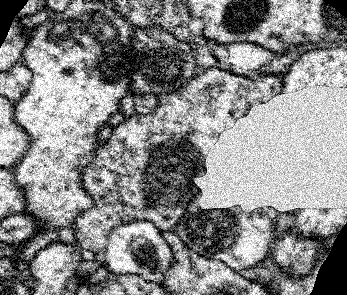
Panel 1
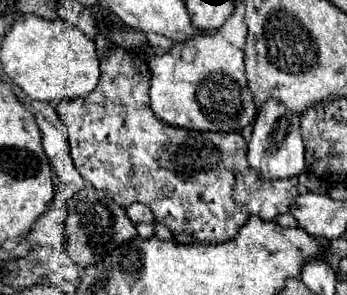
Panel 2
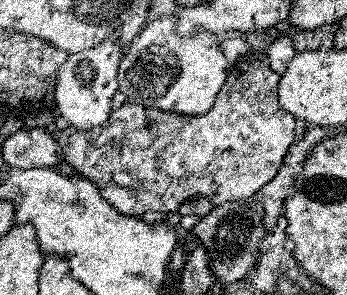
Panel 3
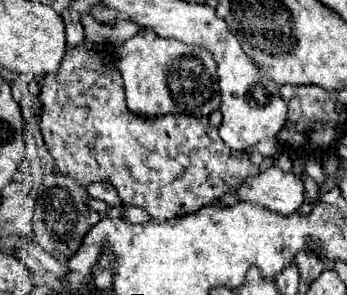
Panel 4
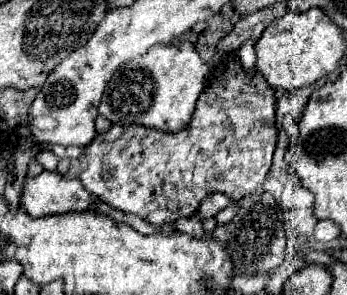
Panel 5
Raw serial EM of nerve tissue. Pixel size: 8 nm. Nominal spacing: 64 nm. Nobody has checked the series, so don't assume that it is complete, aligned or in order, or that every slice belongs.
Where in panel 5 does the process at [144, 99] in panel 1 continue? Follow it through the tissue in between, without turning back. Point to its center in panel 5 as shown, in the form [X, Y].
[208, 209]

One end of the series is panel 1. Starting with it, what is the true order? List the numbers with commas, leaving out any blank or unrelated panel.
1, 2, 3, 4, 5

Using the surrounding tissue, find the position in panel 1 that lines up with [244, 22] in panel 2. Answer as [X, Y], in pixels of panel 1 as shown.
[263, 284]

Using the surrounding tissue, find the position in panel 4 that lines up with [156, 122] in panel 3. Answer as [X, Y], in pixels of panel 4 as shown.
[169, 122]

